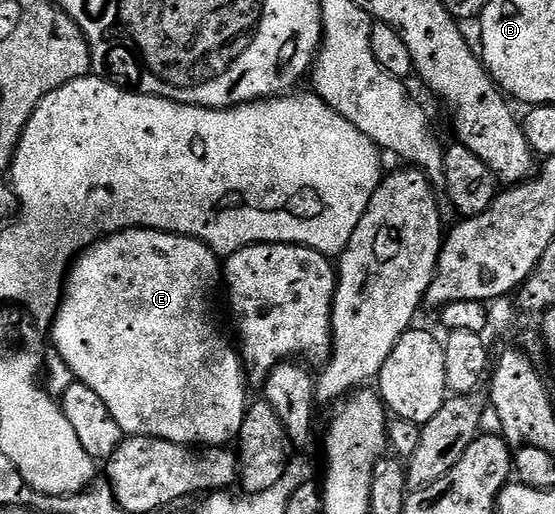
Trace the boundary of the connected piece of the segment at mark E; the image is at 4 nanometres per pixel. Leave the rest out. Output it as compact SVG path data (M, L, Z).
M131 227L127 231L118 231L115 235L102 238L88 251L77 256L70 266L65 280L65 289L61 296L61 307L53 320L51 336L56 354L67 361L74 380L97 394L107 407L111 417L115 417L122 436L138 435L166 439L172 443L186 445L204 445L205 447L224 447L232 444L241 432L247 410L245 387L247 372L242 364L238 348L225 340L221 327L213 323L213 294L219 287L219 276L223 271L222 260L206 243L193 239L190 235L172 235L170 231L151 231L147 227Z

